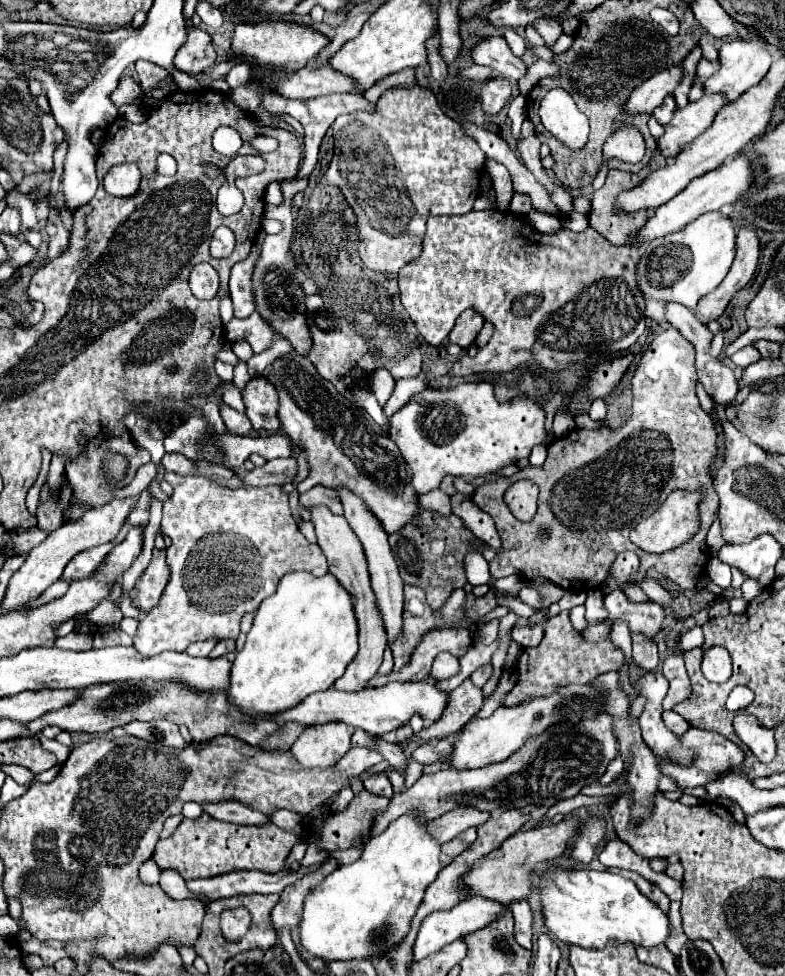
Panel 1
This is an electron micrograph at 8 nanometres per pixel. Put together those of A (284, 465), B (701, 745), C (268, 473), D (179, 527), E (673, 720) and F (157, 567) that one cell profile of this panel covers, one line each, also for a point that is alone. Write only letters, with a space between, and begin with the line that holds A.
A C
B
D
E
F

